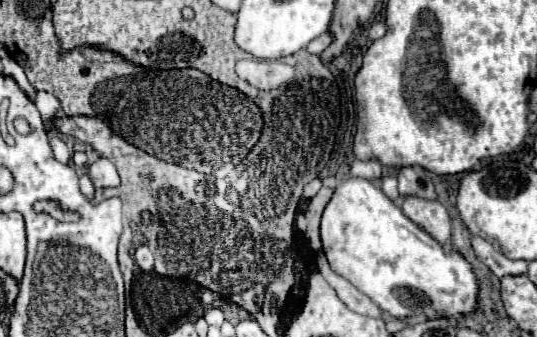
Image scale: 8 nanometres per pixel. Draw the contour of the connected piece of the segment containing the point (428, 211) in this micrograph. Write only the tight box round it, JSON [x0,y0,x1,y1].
[401,197,451,245]

